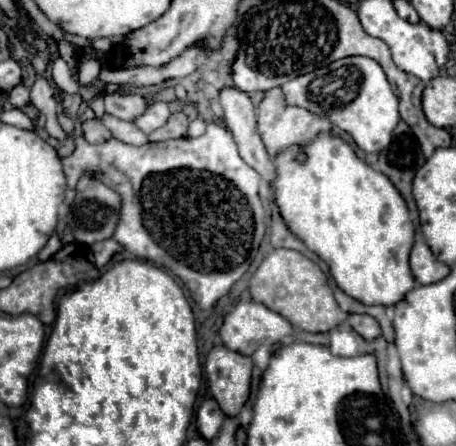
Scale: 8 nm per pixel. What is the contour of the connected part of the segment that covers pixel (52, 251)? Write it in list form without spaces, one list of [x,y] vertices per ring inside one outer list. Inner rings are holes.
[[[53,234],[41,252],[38,254],[38,259],[40,261],[46,261],[52,258],[62,247],[62,242],[57,234]]]

